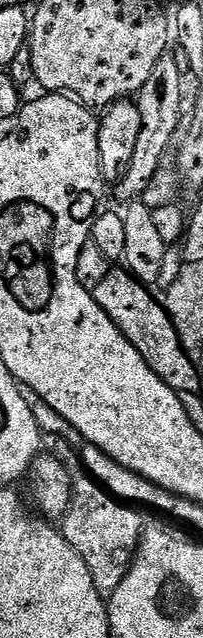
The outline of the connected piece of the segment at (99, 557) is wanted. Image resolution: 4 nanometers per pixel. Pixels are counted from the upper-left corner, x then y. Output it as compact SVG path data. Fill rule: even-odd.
M76 478L71 484L71 500L67 512L63 514L61 530L65 541L77 549L81 561L89 565L89 574L93 576L93 585L97 585L97 593L110 597L117 593L117 585L125 581L125 573L129 573L139 549L139 538L145 530L145 522L135 512L138 510L134 506L117 499L94 478L86 478Z

